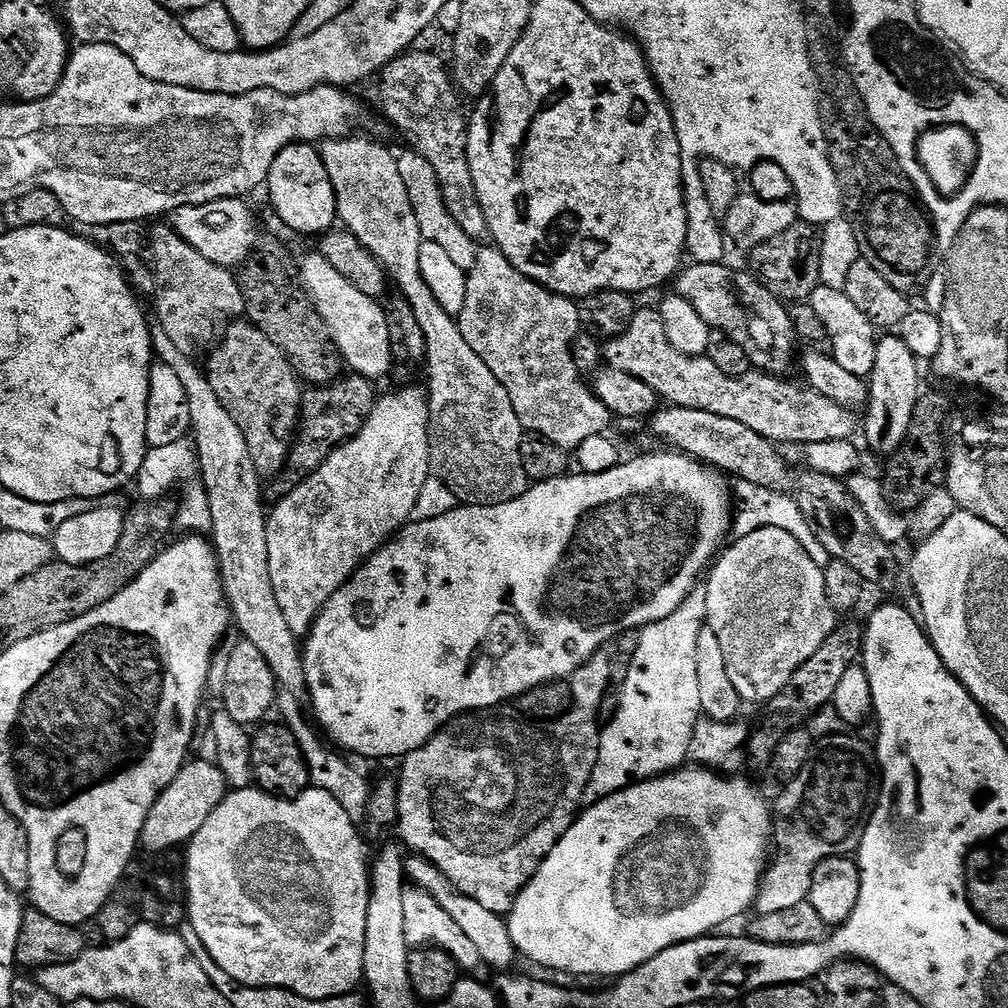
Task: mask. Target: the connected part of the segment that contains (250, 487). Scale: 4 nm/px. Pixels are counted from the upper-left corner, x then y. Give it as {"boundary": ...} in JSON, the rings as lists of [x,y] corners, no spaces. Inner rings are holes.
{"boundary":[[[152,322],[148,325],[148,332],[152,336],[152,350],[155,359],[161,364],[170,366],[178,379],[182,381],[182,390],[186,390],[186,402],[190,402],[190,429],[191,439],[196,445],[196,458],[200,462],[199,477],[206,490],[206,498],[210,502],[210,518],[212,530],[210,543],[216,551],[216,560],[220,564],[220,581],[224,587],[224,599],[228,605],[234,628],[237,628],[243,639],[254,642],[270,662],[270,670],[274,674],[277,685],[288,692],[303,693],[306,688],[304,675],[304,660],[302,648],[298,643],[298,637],[292,633],[290,626],[286,626],[286,617],[282,615],[282,609],[278,607],[278,598],[274,598],[274,586],[270,582],[270,564],[266,554],[266,530],[268,529],[268,516],[266,508],[264,512],[264,500],[260,497],[260,484],[262,477],[254,466],[254,458],[250,458],[250,446],[246,446],[246,438],[242,438],[242,430],[238,430],[238,422],[226,414],[226,406],[218,402],[218,394],[210,390],[210,382],[203,371],[200,372],[191,364],[189,357],[182,350],[174,346],[174,342],[162,330],[162,326]]]}

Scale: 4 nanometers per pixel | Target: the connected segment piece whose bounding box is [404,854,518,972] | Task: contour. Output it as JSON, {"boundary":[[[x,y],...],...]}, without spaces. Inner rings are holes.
{"boundary":[[[415,854],[409,855],[404,861],[405,877],[415,887],[426,890],[426,894],[430,894],[438,902],[438,906],[442,906],[442,910],[446,910],[446,914],[450,914],[450,918],[454,918],[455,924],[465,932],[466,938],[470,938],[470,942],[478,950],[481,961],[485,967],[490,966],[496,968],[495,971],[507,971],[514,960],[518,958],[518,953],[513,940],[510,938],[507,921],[494,911],[486,910],[486,906],[482,906],[482,902],[474,902],[472,898],[466,898],[453,889],[452,885],[441,876],[440,872],[429,860]]]}

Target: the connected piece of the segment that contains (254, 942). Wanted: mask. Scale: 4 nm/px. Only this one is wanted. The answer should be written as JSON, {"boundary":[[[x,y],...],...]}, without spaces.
{"boundary":[[[255,786],[249,788],[240,788],[229,791],[224,797],[224,801],[217,806],[214,814],[210,814],[210,818],[206,818],[206,822],[202,825],[202,830],[198,830],[198,834],[194,834],[194,838],[188,841],[186,851],[188,851],[188,865],[184,868],[184,880],[188,883],[188,892],[186,888],[186,920],[190,925],[192,923],[192,932],[197,936],[199,947],[206,949],[210,954],[210,958],[214,958],[214,962],[218,962],[218,966],[222,966],[222,970],[226,970],[226,974],[230,974],[230,978],[235,980],[237,984],[246,988],[284,988],[287,992],[298,994],[307,1000],[329,1000],[335,996],[347,996],[357,991],[356,987],[361,987],[364,978],[364,951],[366,950],[366,910],[370,906],[370,860],[364,857],[364,844],[360,841],[360,832],[357,821],[350,818],[350,814],[346,814],[346,810],[342,810],[342,806],[338,806],[338,802],[334,802],[334,798],[330,798],[330,794],[326,794],[326,790],[321,788],[313,788],[311,786],[305,788],[301,796],[293,796],[291,798],[281,798],[272,796],[268,792],[262,792]]]}

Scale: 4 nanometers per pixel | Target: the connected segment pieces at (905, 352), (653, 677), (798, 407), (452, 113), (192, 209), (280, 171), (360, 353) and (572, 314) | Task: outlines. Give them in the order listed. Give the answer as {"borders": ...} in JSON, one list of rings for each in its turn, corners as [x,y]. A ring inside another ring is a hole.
{"borders":[[[[884,334],[879,337],[876,341],[876,353],[874,354],[874,370],[872,371],[871,376],[867,377],[868,385],[868,403],[866,405],[866,413],[864,416],[864,440],[877,452],[880,456],[890,456],[886,458],[892,458],[897,455],[899,448],[903,444],[903,440],[907,437],[907,430],[910,428],[911,418],[914,415],[917,415],[918,404],[916,404],[916,399],[920,396],[920,368],[921,365],[918,363],[916,355],[912,353],[910,348],[906,346],[906,342],[898,334]]],[[[697,586],[668,618],[662,618],[639,629],[638,648],[623,673],[624,685],[618,688],[620,705],[614,718],[603,725],[600,733],[600,753],[584,791],[585,805],[594,805],[616,792],[627,790],[631,784],[639,784],[641,780],[653,780],[655,776],[663,776],[664,773],[681,767],[687,761],[684,759],[687,758],[688,752],[692,755],[693,765],[720,766],[716,764],[730,759],[739,748],[741,751],[747,745],[749,725],[702,718],[698,702],[698,668],[694,662],[694,650],[698,634],[706,627],[707,618],[706,594],[703,587]]],[[[641,307],[637,310],[627,330],[603,345],[602,356],[607,367],[641,379],[656,392],[661,401],[669,405],[688,407],[690,410],[704,410],[709,414],[718,414],[721,418],[742,422],[744,426],[748,426],[762,438],[772,441],[776,446],[782,446],[782,444],[805,446],[816,442],[830,442],[832,439],[847,440],[850,436],[849,409],[836,405],[830,398],[823,397],[809,386],[796,389],[790,381],[784,380],[788,378],[759,370],[749,370],[744,376],[727,376],[722,374],[722,370],[718,370],[718,366],[714,366],[714,362],[710,362],[707,356],[687,356],[674,350],[674,346],[670,346],[666,338],[660,313],[655,307]]],[[[409,50],[403,56],[395,56],[392,61],[378,73],[380,80],[380,108],[384,116],[409,140],[411,151],[422,154],[426,162],[434,168],[434,174],[438,176],[438,186],[442,192],[442,198],[446,204],[446,210],[458,222],[458,226],[466,234],[477,242],[483,241],[483,236],[489,235],[488,223],[484,212],[480,209],[480,203],[474,190],[474,178],[470,174],[470,162],[468,161],[468,125],[466,116],[460,113],[461,97],[458,95],[456,85],[450,75],[449,65],[436,52],[416,52]]],[[[240,198],[215,200],[194,206],[182,206],[171,213],[170,226],[185,242],[194,246],[202,258],[229,270],[236,270],[252,255],[257,243],[256,220]]],[[[292,144],[282,150],[268,171],[266,192],[272,195],[281,222],[304,236],[319,237],[337,223],[334,186],[330,186],[330,174],[326,174],[326,166],[313,145]]],[[[319,254],[308,256],[304,265],[299,265],[298,280],[304,290],[304,295],[312,301],[312,307],[324,320],[328,333],[336,351],[340,353],[341,361],[348,364],[357,376],[365,376],[373,382],[380,382],[392,370],[392,355],[390,354],[390,330],[386,326],[386,314],[383,307],[373,297],[362,294],[326,258]]],[[[495,246],[481,247],[477,251],[467,278],[466,299],[456,318],[457,324],[466,343],[506,388],[523,431],[541,436],[565,450],[574,450],[586,442],[586,438],[601,435],[610,420],[609,410],[597,399],[593,389],[580,381],[582,373],[572,361],[572,343],[582,332],[577,301],[559,296],[523,276]]]]}

